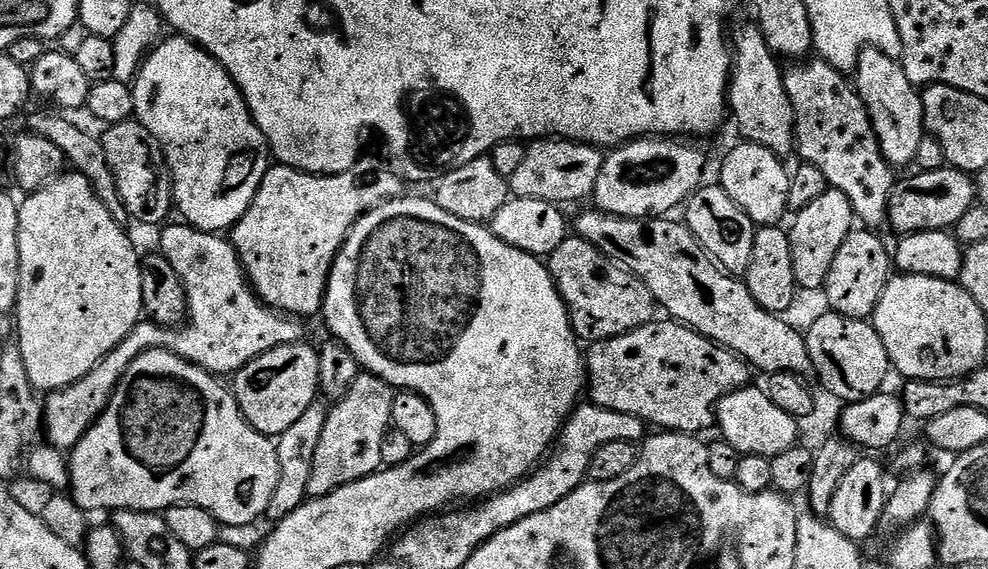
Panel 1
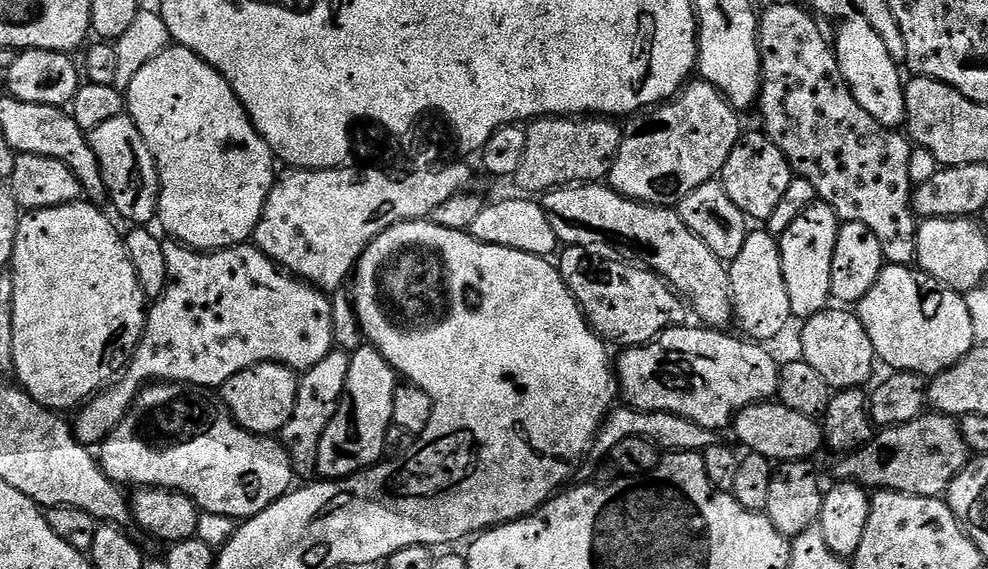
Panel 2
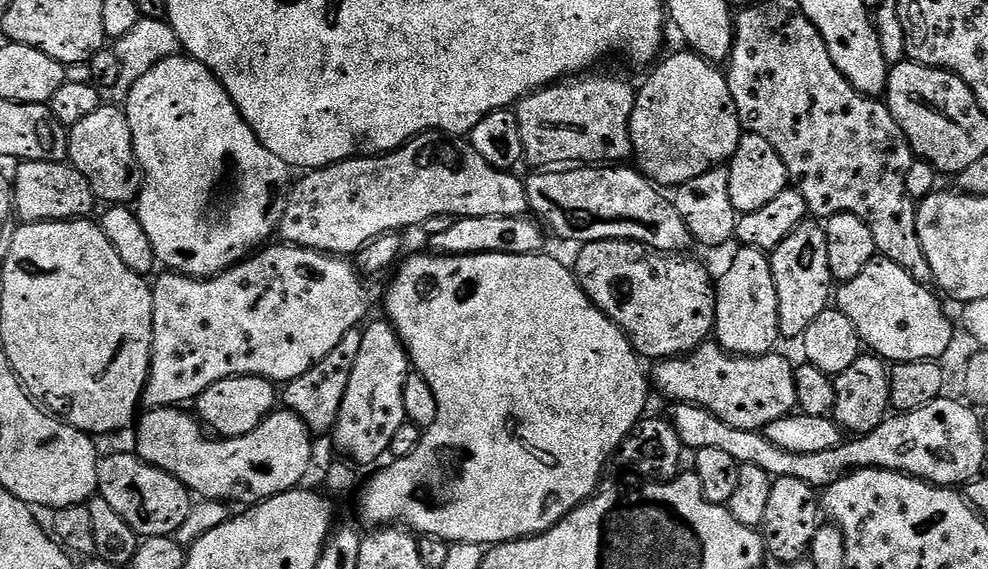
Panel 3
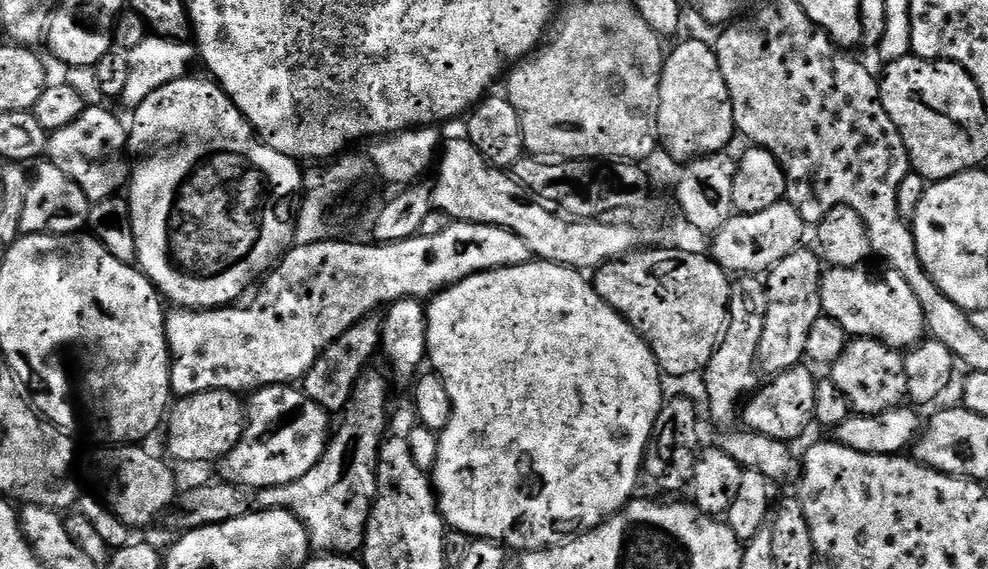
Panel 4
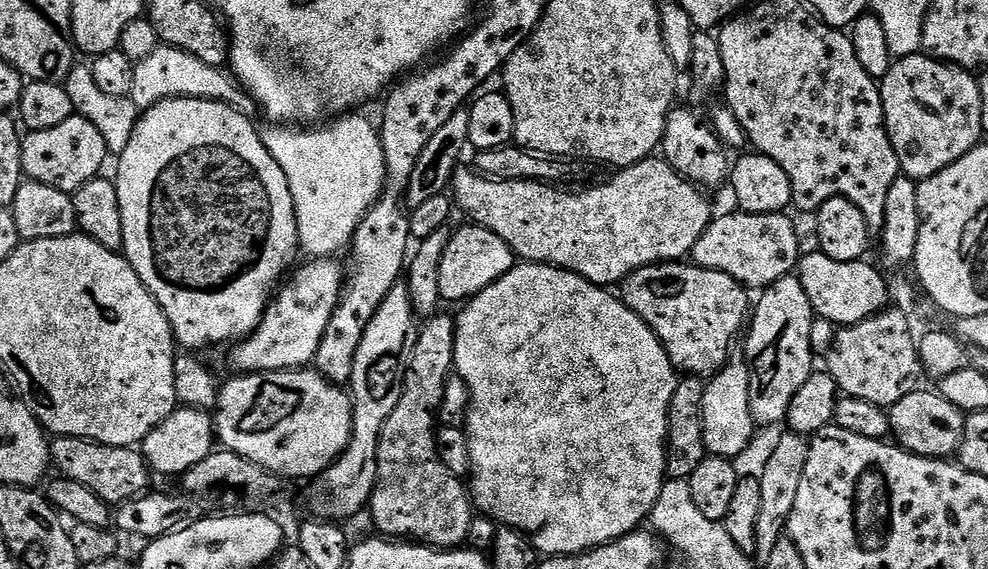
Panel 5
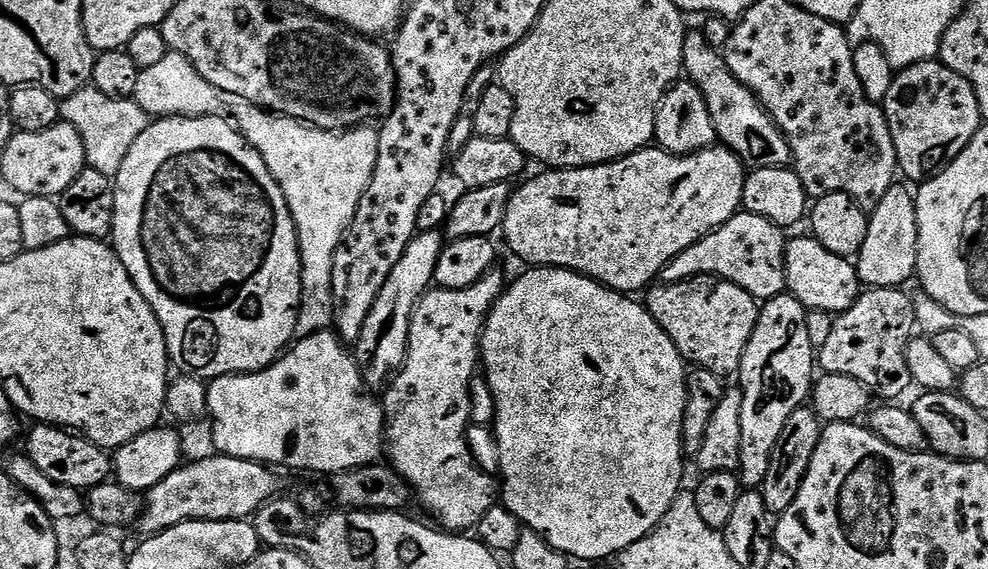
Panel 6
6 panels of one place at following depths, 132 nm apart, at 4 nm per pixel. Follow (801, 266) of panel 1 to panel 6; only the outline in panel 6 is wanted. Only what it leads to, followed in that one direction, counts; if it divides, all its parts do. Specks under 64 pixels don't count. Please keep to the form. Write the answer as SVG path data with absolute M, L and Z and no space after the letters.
M785 294L772 300L763 301L760 317L754 326L754 334L750 334L750 342L746 346L746 354L742 354L738 387L743 392L742 398L742 450L738 475L745 489L756 490L763 485L766 470L770 470L770 458L774 454L774 446L778 446L778 438L782 435L782 426L794 410L805 407L809 403L810 393L814 387L812 364L814 368L814 349L810 342L810 333L806 331L806 318L809 309L796 301L795 296Z

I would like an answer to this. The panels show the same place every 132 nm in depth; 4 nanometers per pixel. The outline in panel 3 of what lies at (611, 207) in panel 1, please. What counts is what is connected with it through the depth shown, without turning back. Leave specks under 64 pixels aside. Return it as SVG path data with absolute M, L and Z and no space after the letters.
M691 50L683 51L676 52L673 56L665 55L651 69L652 77L644 85L639 85L628 127L632 135L635 167L645 178L664 190L675 190L681 184L690 182L690 178L698 178L711 168L727 165L734 150L738 150L742 135L740 115L730 94L727 75L721 69L719 72L716 69L719 67L713 61L704 60Z

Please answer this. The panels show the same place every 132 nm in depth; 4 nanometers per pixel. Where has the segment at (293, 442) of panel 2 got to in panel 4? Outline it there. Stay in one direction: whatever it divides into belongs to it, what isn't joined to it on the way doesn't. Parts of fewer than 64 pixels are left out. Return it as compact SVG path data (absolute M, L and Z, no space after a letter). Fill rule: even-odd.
M371 314L362 317L354 326L347 328L326 350L322 352L310 366L310 370L302 377L302 390L318 406L322 406L329 414L343 413L344 407L350 402L354 386L358 378L363 376L369 367L368 359L377 355L382 344L382 320L379 315ZM368 364L368 365L367 365ZM336 412L336 413L335 413Z

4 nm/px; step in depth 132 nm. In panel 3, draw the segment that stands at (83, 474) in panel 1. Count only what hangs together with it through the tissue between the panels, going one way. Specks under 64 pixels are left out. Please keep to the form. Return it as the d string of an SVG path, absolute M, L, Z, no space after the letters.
M180 406L145 411L134 428L134 433L136 432L134 451L146 463L158 466L166 470L166 474L178 478L178 482L185 484L189 492L197 497L227 502L232 506L235 504L251 506L274 498L283 492L299 489L303 485L300 483L303 482L304 475L312 464L314 436L293 412L274 410L257 428L250 430L250 434L245 436L213 438L211 435L204 436L205 429L191 411L188 411L189 413L184 411L188 410Z

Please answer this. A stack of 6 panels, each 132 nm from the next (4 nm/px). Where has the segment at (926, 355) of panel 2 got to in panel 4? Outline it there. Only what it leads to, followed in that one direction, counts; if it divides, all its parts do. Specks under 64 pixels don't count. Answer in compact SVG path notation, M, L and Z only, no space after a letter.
M829 267L820 278L823 315L834 318L834 322L838 322L838 326L842 326L842 330L852 338L869 336L901 350L919 344L926 336L924 315L922 306L918 306L918 297L914 295L914 290L910 290L910 282L906 282L906 278L893 268L872 267Z

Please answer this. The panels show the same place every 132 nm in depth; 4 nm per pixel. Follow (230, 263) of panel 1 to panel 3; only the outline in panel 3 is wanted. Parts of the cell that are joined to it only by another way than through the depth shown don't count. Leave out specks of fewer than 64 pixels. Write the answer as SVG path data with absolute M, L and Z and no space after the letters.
M283 242L273 243L271 246L264 246L255 254L239 264L220 272L217 276L197 278L194 276L183 276L180 272L161 271L156 284L151 285L152 290L152 371L148 373L148 384L144 387L144 398L142 401L145 409L154 408L175 408L184 406L195 401L196 397L202 394L214 382L222 382L231 376L261 376L273 382L287 382L306 374L306 370L313 368L318 361L325 360L346 338L351 328L360 328L365 323L364 315L368 312L368 288L365 277L358 271L351 259L342 256L332 256L328 252L315 252L309 248L293 248L290 244Z

